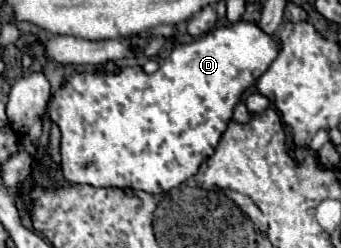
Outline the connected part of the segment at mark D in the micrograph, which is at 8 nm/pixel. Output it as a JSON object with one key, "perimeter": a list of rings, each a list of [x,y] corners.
{"perimeter":[[[239,20],[233,22],[229,26],[221,26],[215,28],[213,32],[203,34],[197,42],[189,42],[189,44],[177,44],[171,54],[165,58],[165,62],[161,64],[161,68],[155,74],[145,74],[141,70],[141,66],[127,66],[121,70],[121,74],[113,74],[113,76],[101,76],[101,74],[87,74],[87,72],[75,72],[67,84],[63,88],[59,88],[51,100],[51,120],[57,122],[57,126],[61,128],[61,172],[65,176],[65,180],[69,184],[91,184],[91,186],[115,186],[115,188],[133,188],[133,190],[143,190],[143,192],[151,192],[151,194],[159,194],[159,192],[169,192],[171,188],[177,188],[179,184],[183,184],[185,180],[189,180],[191,176],[195,176],[195,172],[199,170],[201,162],[205,158],[209,158],[219,142],[219,136],[225,132],[227,122],[233,116],[233,108],[235,104],[241,100],[243,90],[251,88],[255,84],[255,80],[271,66],[271,62],[277,58],[281,50],[281,44],[277,42],[275,36],[269,36],[267,32],[263,32],[257,24],[247,22],[247,20]]]}

